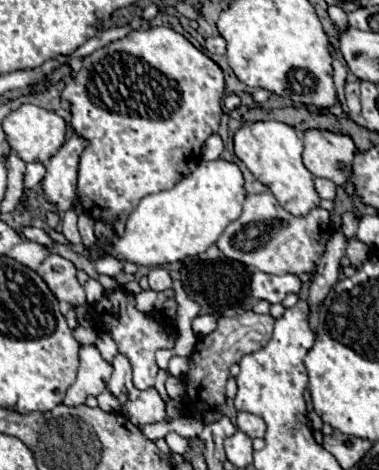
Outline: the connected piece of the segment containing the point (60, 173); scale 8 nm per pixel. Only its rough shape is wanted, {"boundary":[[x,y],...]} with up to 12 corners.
{"boundary":[[72,135],[46,165],[42,193],[62,213],[76,203],[84,139]]}

